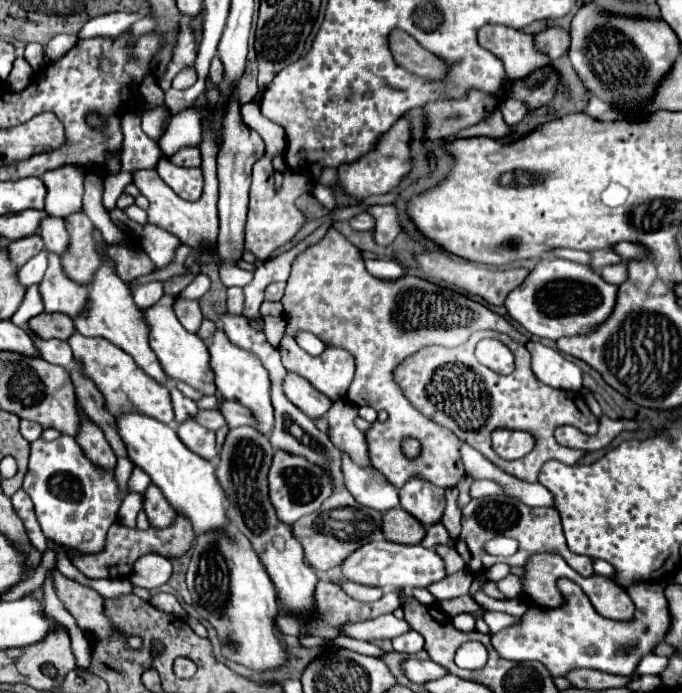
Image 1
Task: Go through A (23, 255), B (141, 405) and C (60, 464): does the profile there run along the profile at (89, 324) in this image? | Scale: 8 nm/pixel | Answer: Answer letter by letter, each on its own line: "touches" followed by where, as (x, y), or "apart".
A: apart
B: touches (126, 353)
C: apart

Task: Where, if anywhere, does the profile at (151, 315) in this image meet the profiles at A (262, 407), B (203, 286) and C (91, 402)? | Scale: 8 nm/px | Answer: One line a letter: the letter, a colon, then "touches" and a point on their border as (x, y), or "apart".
A: touches (211, 367)
B: touches (186, 286)
C: apart

